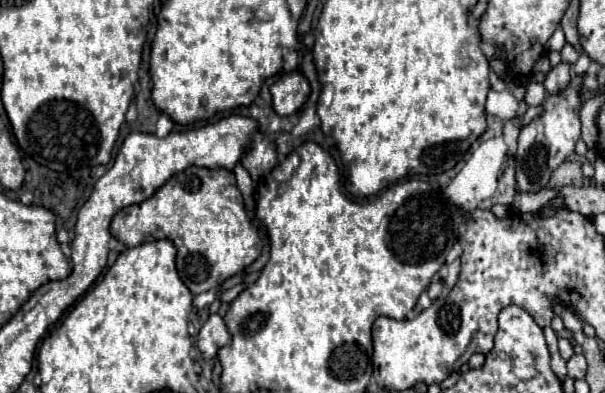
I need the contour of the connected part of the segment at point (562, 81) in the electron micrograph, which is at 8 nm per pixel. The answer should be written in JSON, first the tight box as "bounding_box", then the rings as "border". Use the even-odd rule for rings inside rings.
{"bounding_box":[543,63,571,95],"border":[[[559,63],[559,65],[555,65],[549,73],[547,73],[547,77],[545,77],[545,81],[543,81],[543,85],[545,85],[545,89],[547,89],[547,93],[549,95],[553,95],[553,93],[559,93],[561,89],[565,89],[567,85],[569,85],[569,81],[571,81],[571,75],[569,75],[569,63]]]}

